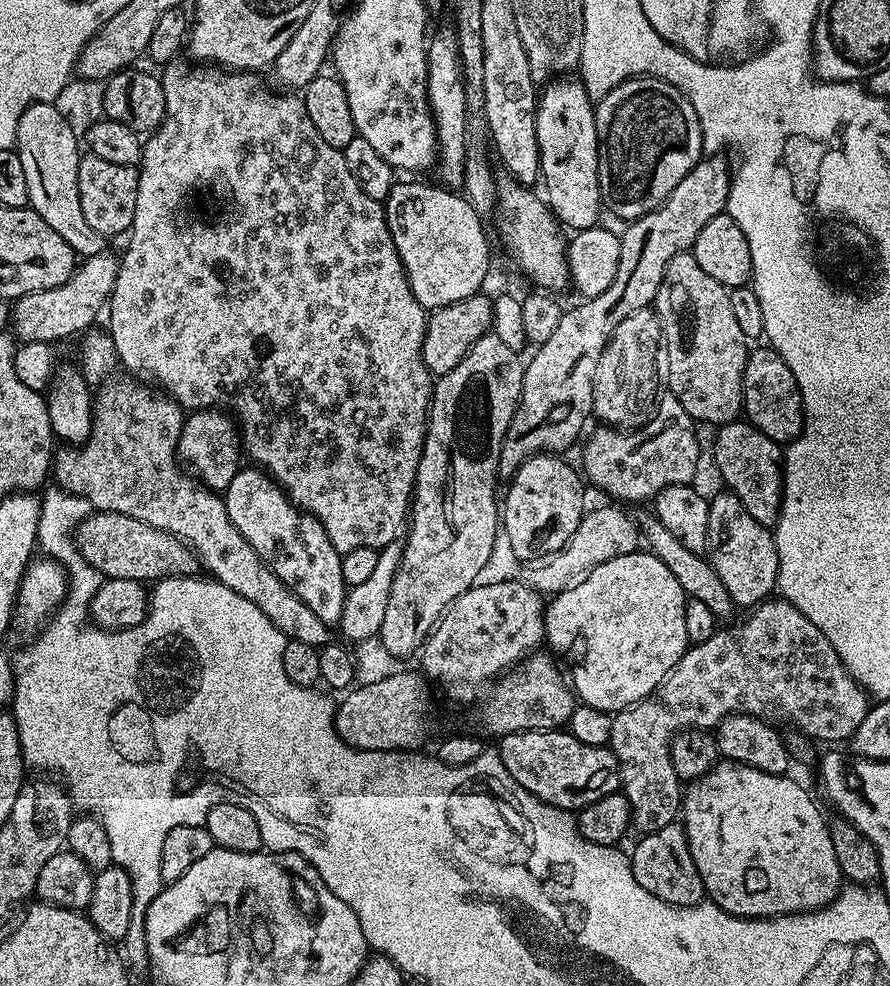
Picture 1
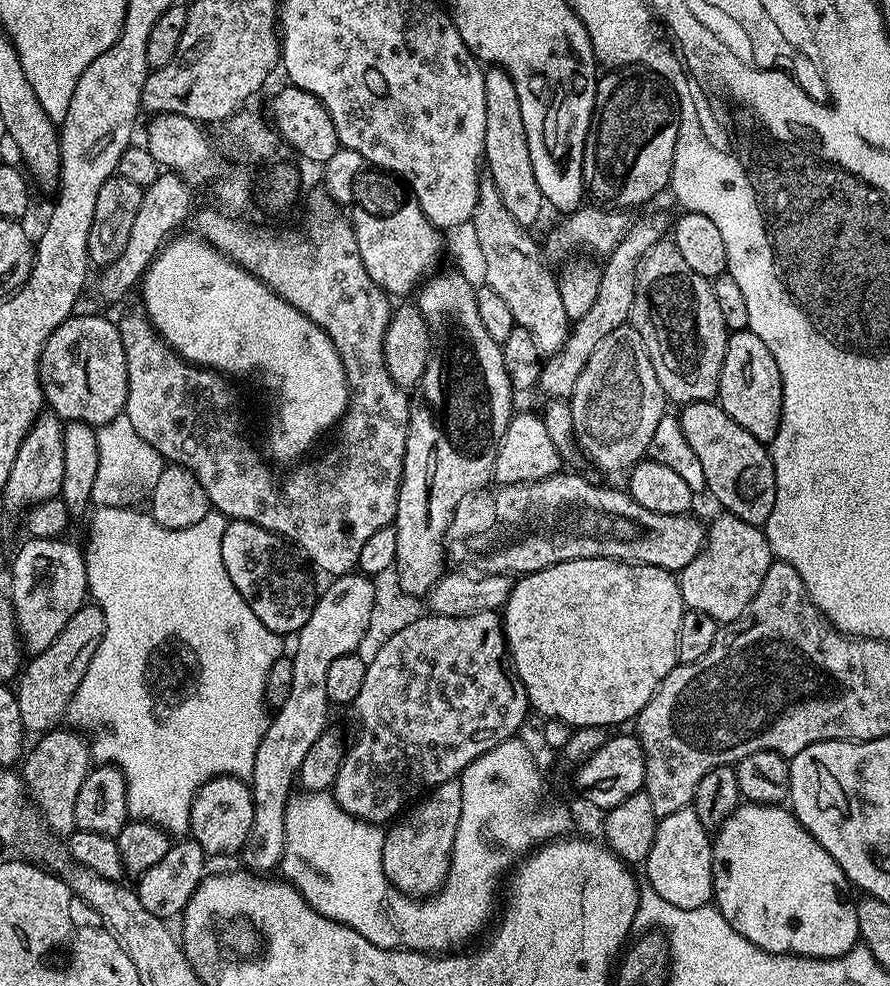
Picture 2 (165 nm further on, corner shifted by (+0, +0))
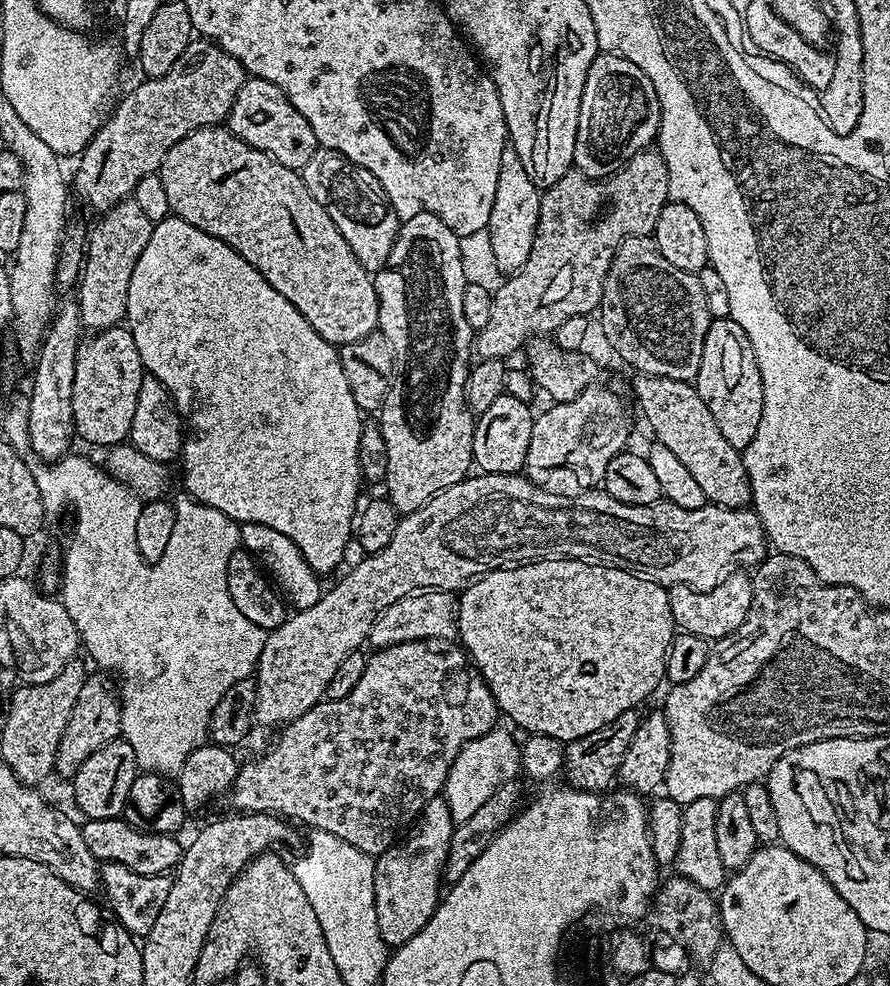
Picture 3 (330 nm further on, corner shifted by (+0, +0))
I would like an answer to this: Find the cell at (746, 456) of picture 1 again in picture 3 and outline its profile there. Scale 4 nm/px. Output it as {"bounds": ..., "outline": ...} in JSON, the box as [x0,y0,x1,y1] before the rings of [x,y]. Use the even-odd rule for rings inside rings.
{"bounds":[636,375,752,508],"outline":[[[637,375],[636,380],[636,404],[648,423],[648,428],[653,432],[655,443],[666,446],[679,458],[686,470],[690,470],[692,477],[702,486],[702,494],[705,501],[716,504],[719,508],[747,508],[752,503],[752,487],[746,474],[746,466],[741,449],[730,446],[726,442],[722,430],[718,430],[718,422],[714,422],[714,414],[706,407],[706,402],[698,398],[695,387],[689,381],[675,380],[674,378],[662,378],[661,376]]]}

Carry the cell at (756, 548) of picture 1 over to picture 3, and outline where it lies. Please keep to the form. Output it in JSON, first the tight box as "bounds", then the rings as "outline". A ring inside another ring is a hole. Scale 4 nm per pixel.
{"bounds":[668,570,752,642],"outline":[[[737,570],[708,592],[695,591],[687,584],[674,584],[668,588],[668,597],[672,623],[679,631],[715,642],[742,626],[752,601],[752,578],[751,575]]]}

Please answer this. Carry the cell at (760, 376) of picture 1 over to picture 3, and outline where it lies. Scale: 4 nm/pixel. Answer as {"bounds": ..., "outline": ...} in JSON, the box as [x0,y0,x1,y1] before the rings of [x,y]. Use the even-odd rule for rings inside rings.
{"bounds":[694,318,762,450],"outline":[[[730,318],[713,320],[708,327],[706,342],[702,346],[702,366],[698,366],[694,387],[698,398],[702,398],[710,414],[714,414],[714,422],[718,422],[718,430],[722,430],[730,446],[743,450],[750,446],[750,442],[754,442],[754,434],[758,434],[758,422],[762,422],[762,374],[758,370],[758,358],[754,358],[754,346],[750,346],[750,338],[746,338],[746,330],[742,330],[738,322]]]}

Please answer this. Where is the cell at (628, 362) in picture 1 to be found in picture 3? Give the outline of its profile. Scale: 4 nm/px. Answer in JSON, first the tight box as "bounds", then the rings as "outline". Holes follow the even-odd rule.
{"bounds":[527,386,628,486],"outline":[[[599,386],[587,387],[580,396],[574,398],[572,401],[562,401],[560,403],[553,403],[550,408],[546,409],[544,413],[537,415],[532,421],[532,437],[530,438],[530,450],[528,451],[527,467],[531,468],[573,468],[578,475],[584,480],[589,480],[589,485],[596,486],[601,483],[606,474],[606,466],[610,466],[610,460],[614,458],[619,452],[625,451],[628,440],[628,412],[624,409],[624,404],[611,392],[608,388],[598,388]]]}

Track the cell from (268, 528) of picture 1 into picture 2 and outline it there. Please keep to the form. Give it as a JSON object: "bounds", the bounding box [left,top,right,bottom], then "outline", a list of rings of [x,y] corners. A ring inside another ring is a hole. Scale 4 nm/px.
{"bounds":[222,520,314,638],"outline":[[[229,520],[222,534],[222,566],[226,566],[226,574],[230,574],[230,582],[234,582],[234,590],[246,598],[246,606],[254,610],[254,615],[262,621],[266,630],[277,632],[281,638],[291,637],[306,626],[306,618],[310,618],[314,603],[314,591],[306,573],[300,569],[298,561],[292,557],[293,549],[284,537],[266,530],[249,520]]]}

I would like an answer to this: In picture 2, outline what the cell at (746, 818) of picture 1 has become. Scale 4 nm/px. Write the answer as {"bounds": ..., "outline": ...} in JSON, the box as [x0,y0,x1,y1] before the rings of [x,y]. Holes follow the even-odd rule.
{"bounds":[714,803,860,960],"outline":[[[741,803],[715,833],[714,907],[742,938],[770,954],[829,960],[857,947],[860,931],[851,894],[842,866],[822,850],[787,807]]]}

